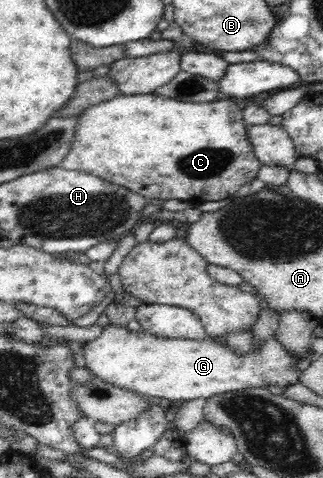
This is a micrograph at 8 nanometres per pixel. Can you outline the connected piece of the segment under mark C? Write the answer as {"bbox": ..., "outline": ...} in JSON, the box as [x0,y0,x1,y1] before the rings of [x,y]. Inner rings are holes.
{"bbox":[59,93,261,204],"outline":[[[155,93],[152,94],[136,94],[122,95],[119,94],[110,100],[105,100],[100,104],[90,106],[78,118],[77,135],[74,138],[74,144],[70,146],[68,156],[61,162],[59,167],[64,169],[78,170],[84,173],[92,173],[94,176],[101,177],[114,185],[121,185],[134,193],[146,198],[158,198],[158,200],[185,200],[191,204],[202,202],[216,202],[224,198],[235,196],[245,184],[252,182],[258,177],[261,171],[261,161],[254,156],[254,148],[250,145],[249,126],[246,125],[244,117],[242,117],[242,108],[232,101],[232,98],[216,99],[212,102],[180,102],[180,100],[172,100],[164,98]]]}

